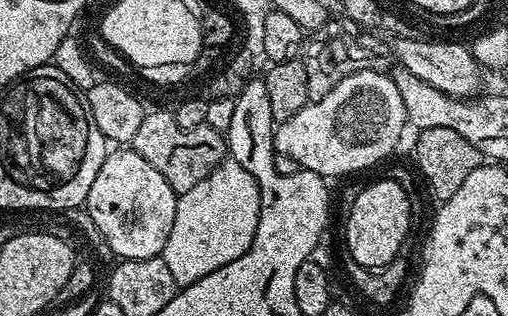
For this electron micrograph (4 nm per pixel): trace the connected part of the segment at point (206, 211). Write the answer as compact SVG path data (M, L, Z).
M223 161L200 185L192 185L192 189L179 194L172 233L168 233L160 258L168 265L179 288L192 285L247 251L259 217L260 189L252 173L236 162Z

